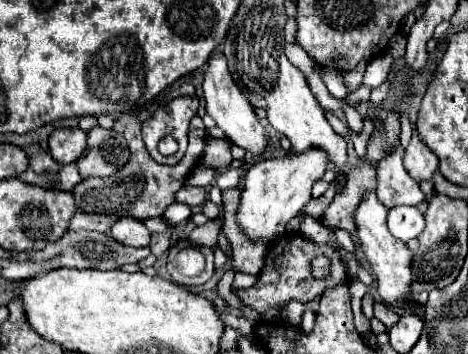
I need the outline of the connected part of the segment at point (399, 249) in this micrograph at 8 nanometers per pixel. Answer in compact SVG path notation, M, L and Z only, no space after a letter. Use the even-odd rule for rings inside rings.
M365 193L357 211L355 211L355 223L357 231L355 235L361 241L361 247L371 263L373 275L377 279L377 293L381 295L383 303L389 307L397 307L405 313L409 313L417 303L413 299L413 289L411 289L411 259L413 253L405 243L395 239L389 229L387 229L387 207L377 201L375 193Z

